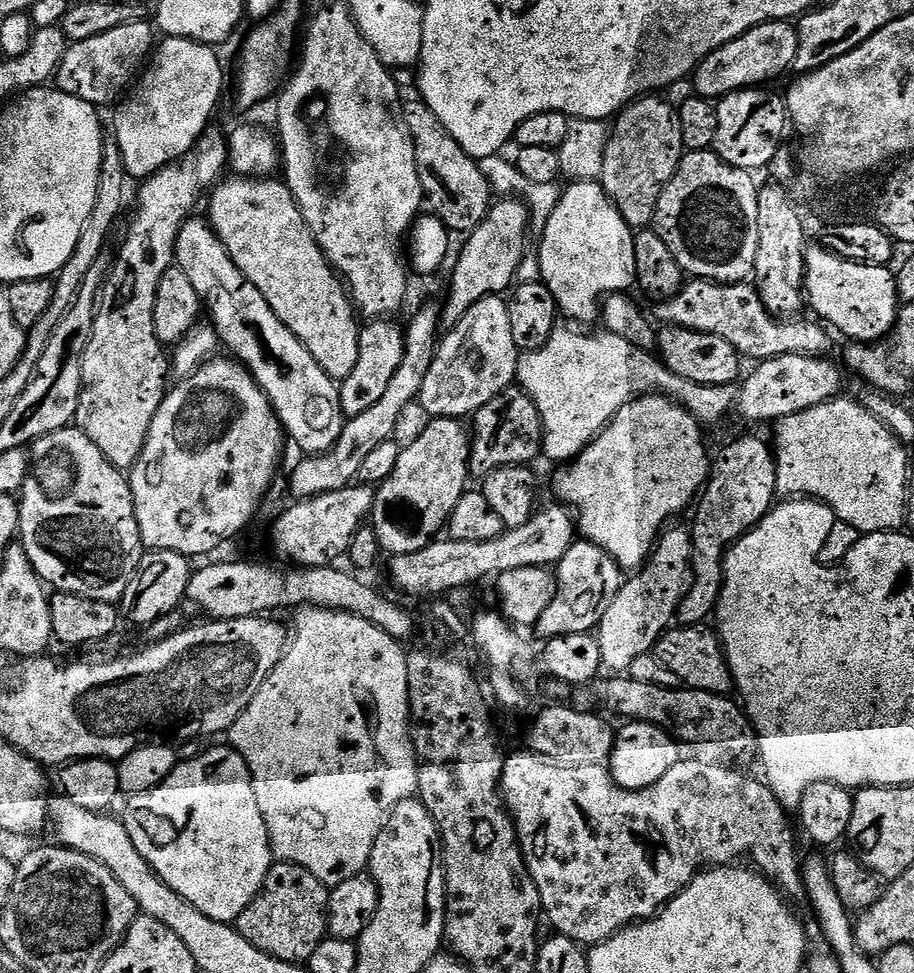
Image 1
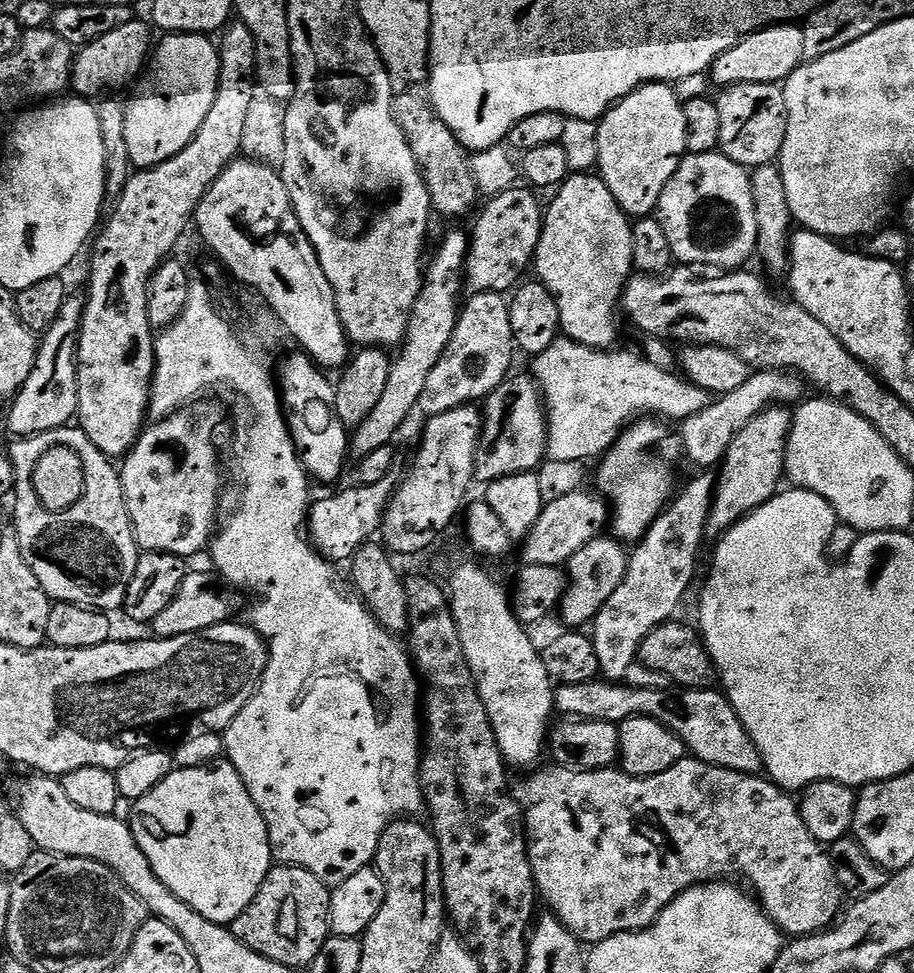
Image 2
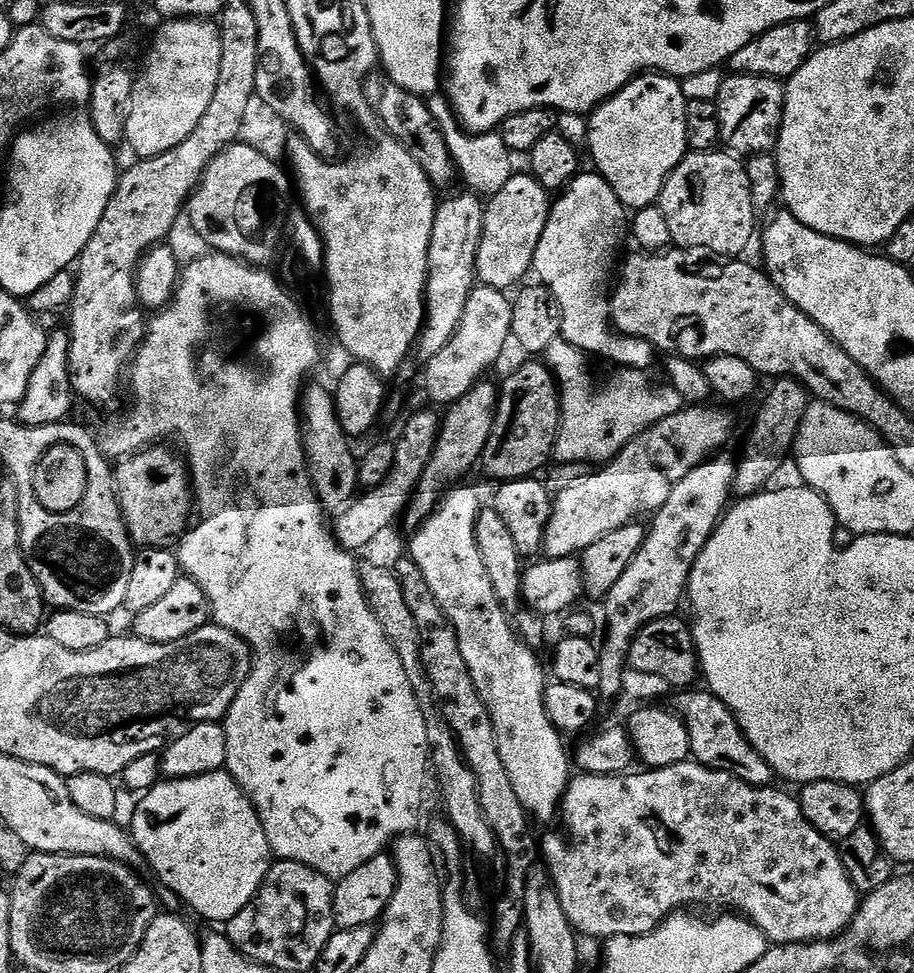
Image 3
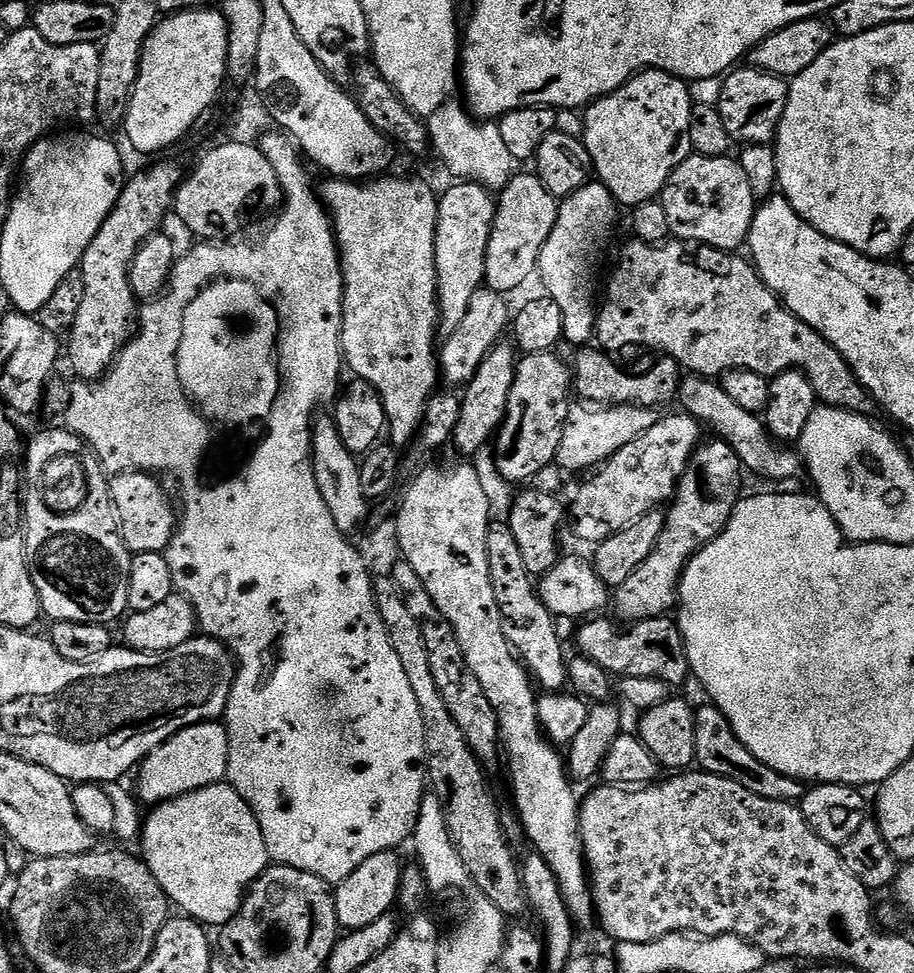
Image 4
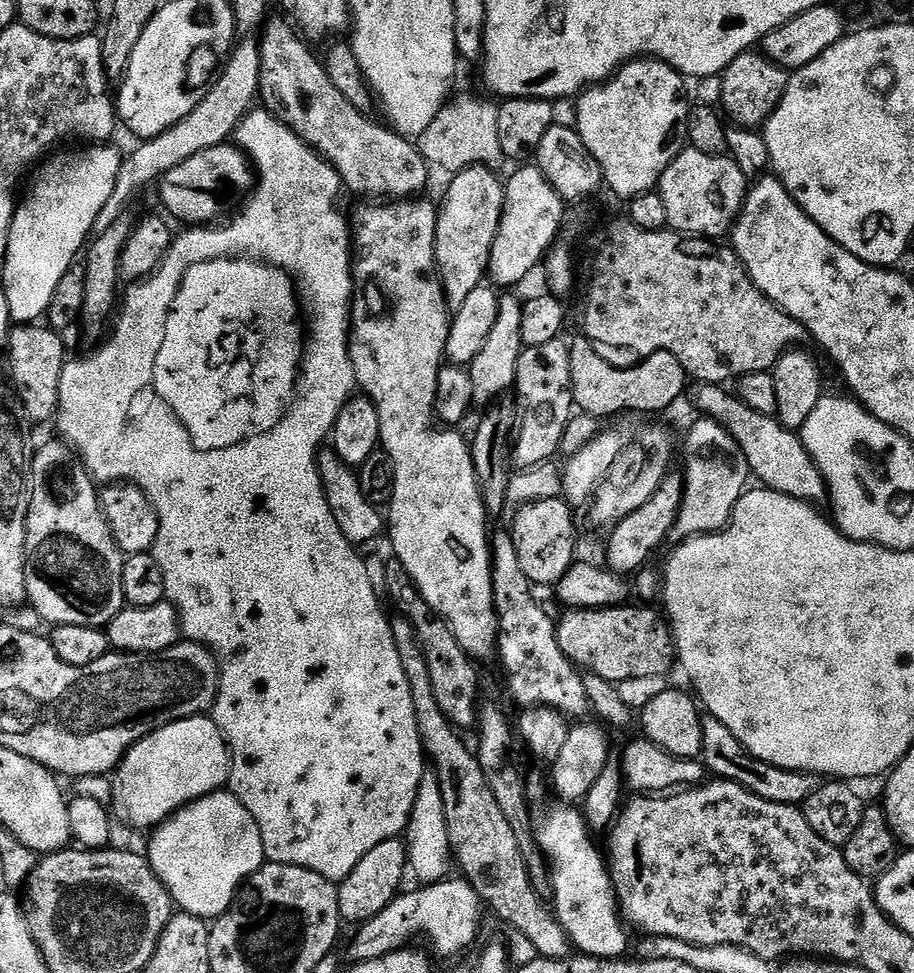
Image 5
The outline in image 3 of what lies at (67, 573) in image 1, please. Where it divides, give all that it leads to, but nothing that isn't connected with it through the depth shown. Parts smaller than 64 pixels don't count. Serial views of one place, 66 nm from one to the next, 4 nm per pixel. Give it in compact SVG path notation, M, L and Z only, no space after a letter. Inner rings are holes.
M72 423L56 424L54 438L82 448L90 470L88 498L80 498L78 504L66 510L30 512L30 506L20 506L20 545L38 586L44 591L45 601L53 609L78 610L108 618L111 612L125 607L136 552L120 513L120 501L116 499L113 469L110 464L108 468L109 461L98 440L82 425ZM44 512L52 516L44 516Z

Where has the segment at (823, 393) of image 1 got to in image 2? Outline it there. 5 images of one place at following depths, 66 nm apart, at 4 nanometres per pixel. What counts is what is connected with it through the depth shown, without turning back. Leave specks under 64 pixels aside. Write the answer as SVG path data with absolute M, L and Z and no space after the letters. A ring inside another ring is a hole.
M788 370L753 371L748 381L738 386L738 390L715 399L708 409L694 414L679 425L680 440L684 443L689 462L697 464L700 470L715 469L723 461L730 442L734 442L734 434L742 431L753 418L758 418L758 414L770 406L792 406L803 401L806 396L804 386L805 381Z

